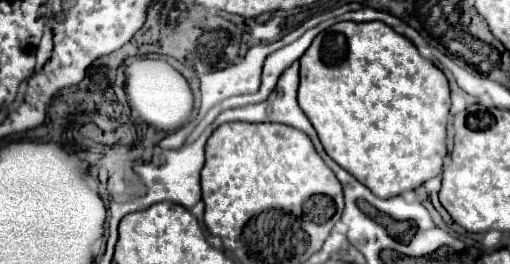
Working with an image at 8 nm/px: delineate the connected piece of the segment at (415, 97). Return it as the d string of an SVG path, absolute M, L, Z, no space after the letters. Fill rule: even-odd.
M339 22L321 32L305 56L301 56L297 100L317 130L325 152L379 198L415 190L443 168L451 108L447 78L431 60L425 60L417 52L411 40L383 22Z

